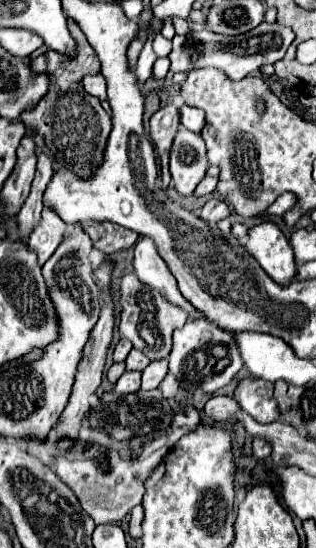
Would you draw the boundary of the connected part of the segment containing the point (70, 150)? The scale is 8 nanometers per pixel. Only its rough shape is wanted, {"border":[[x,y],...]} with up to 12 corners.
{"border":[[73,19],[77,59],[31,61],[51,89],[21,115],[57,163],[89,177],[111,119],[79,85],[99,59]]}

